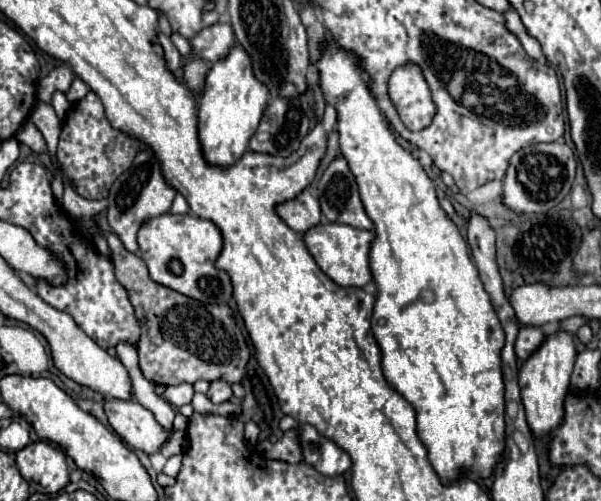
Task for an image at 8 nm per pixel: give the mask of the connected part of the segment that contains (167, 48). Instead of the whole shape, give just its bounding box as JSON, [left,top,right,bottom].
[157,33,183,71]

